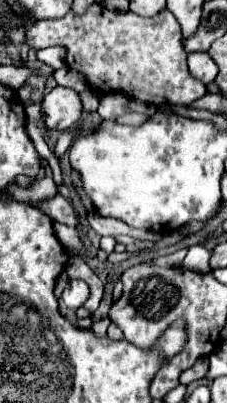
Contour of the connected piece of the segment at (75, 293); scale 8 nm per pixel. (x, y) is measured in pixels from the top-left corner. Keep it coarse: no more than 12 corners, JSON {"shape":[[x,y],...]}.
{"shape":[[71,279],[61,299],[79,309],[89,299],[89,285]]}

